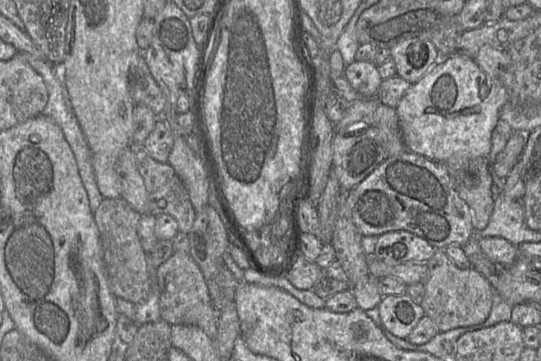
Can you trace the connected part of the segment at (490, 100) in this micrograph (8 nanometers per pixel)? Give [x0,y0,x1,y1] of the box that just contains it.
[396,55,508,162]

